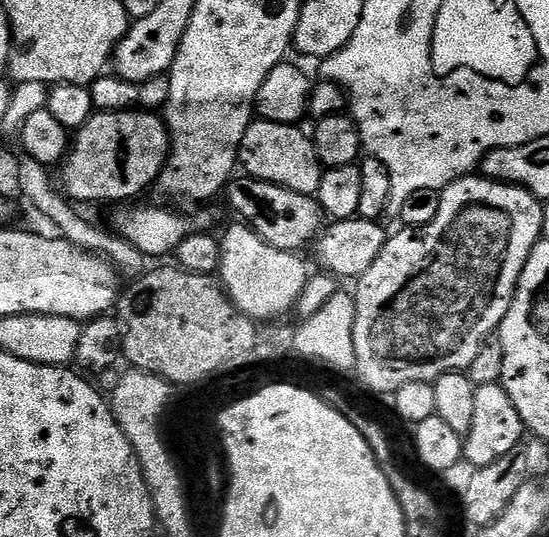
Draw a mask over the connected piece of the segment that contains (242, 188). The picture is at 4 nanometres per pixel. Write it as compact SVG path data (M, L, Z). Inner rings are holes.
M232 177L225 187L227 206L240 223L250 226L257 237L273 244L273 248L303 252L323 233L325 215L316 195L293 192L293 188L262 182L259 178L239 177Z

